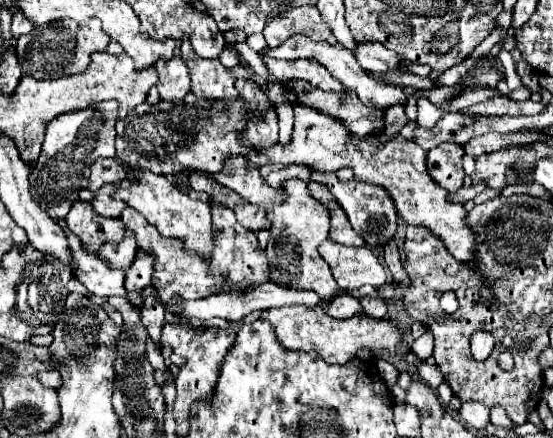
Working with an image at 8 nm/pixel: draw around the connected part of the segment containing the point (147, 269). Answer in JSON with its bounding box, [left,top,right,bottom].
[125,248,155,300]

